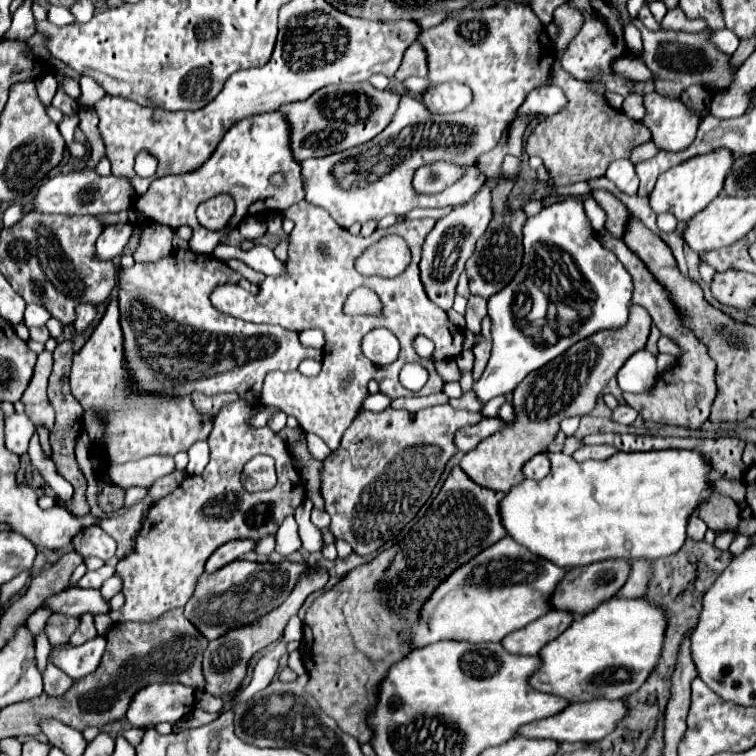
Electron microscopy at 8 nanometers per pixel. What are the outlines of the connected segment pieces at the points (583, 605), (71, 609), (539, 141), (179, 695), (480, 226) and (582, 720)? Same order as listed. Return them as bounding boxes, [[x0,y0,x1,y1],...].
[[550,558,630,618],[44,588,110,616],[526,60,652,186],[128,684,194,728],[420,184,492,310],[520,700,628,742]]

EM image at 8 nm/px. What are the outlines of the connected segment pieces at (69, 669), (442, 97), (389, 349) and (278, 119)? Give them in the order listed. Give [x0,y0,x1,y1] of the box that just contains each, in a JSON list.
[[48,636,106,678],[422,82,472,114],[362,328,400,368],[136,110,304,254]]

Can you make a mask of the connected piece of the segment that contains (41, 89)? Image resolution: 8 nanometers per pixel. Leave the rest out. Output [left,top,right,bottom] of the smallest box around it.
[36,74,56,106]

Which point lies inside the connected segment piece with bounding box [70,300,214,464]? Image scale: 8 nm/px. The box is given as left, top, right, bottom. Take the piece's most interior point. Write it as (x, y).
(136, 424)

